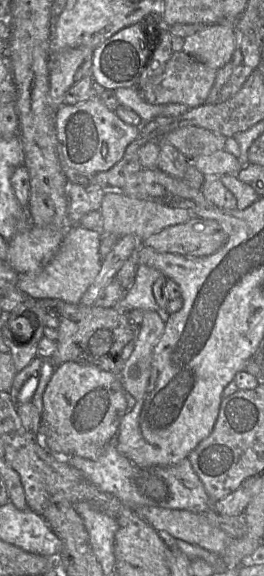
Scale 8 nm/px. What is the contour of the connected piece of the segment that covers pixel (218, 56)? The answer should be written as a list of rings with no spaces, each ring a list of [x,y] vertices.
[[[215,23],[204,25],[202,29],[184,38],[183,52],[196,58],[208,67],[219,70],[228,62],[231,62],[235,51],[235,34],[233,25]]]

